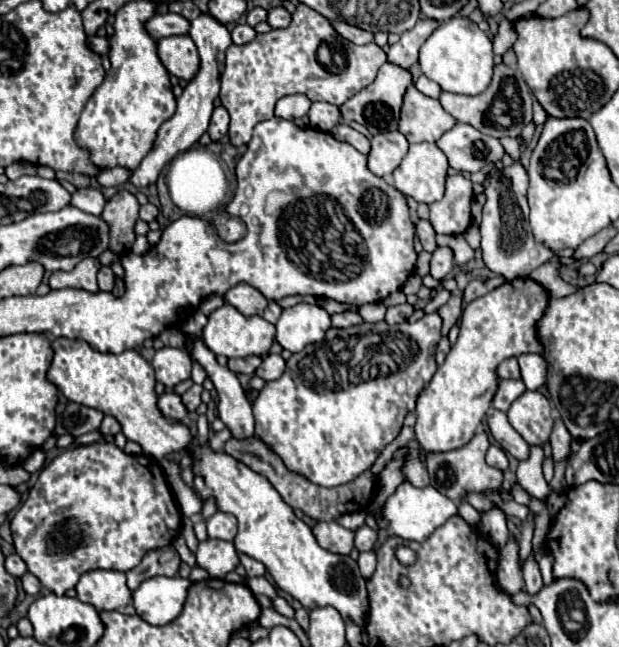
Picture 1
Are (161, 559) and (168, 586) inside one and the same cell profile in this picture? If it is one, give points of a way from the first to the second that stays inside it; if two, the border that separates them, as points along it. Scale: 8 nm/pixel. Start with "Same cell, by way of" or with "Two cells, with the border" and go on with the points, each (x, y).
Two cells, with the border (132, 592), (135, 592), (139, 588), (139, 585), (143, 583), (143, 581), (151, 579), (151, 577), (177, 577), (177, 575), (179, 575)

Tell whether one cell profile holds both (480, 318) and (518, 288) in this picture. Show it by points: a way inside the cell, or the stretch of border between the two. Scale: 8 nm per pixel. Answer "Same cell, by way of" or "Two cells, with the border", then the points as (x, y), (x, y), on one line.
Same cell, by way of (499, 304)

